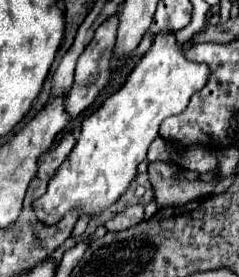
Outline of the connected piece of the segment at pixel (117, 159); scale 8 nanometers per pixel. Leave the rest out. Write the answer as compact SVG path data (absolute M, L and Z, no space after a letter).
M157 35L151 49L131 71L127 83L83 121L73 153L49 181L47 193L33 201L33 211L39 221L43 225L55 225L71 209L79 209L79 215L89 217L109 209L129 189L139 163L147 157L151 141L159 135L163 119L179 115L207 79L209 67L187 61L175 35Z

